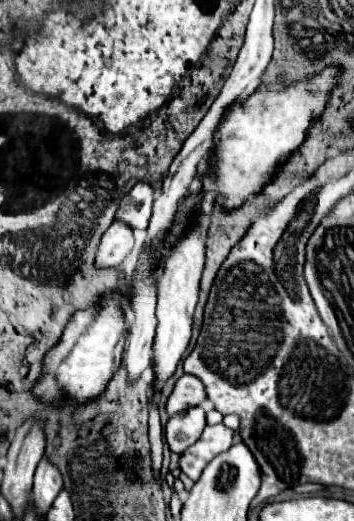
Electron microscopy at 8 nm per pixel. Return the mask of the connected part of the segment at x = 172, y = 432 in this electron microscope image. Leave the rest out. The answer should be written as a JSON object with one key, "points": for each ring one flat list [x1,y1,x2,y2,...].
{"points":[[200,406,188,410,186,414,172,416,164,428,164,436,170,450,180,454,188,448,188,444,196,444,204,426,206,426,206,416]]}

